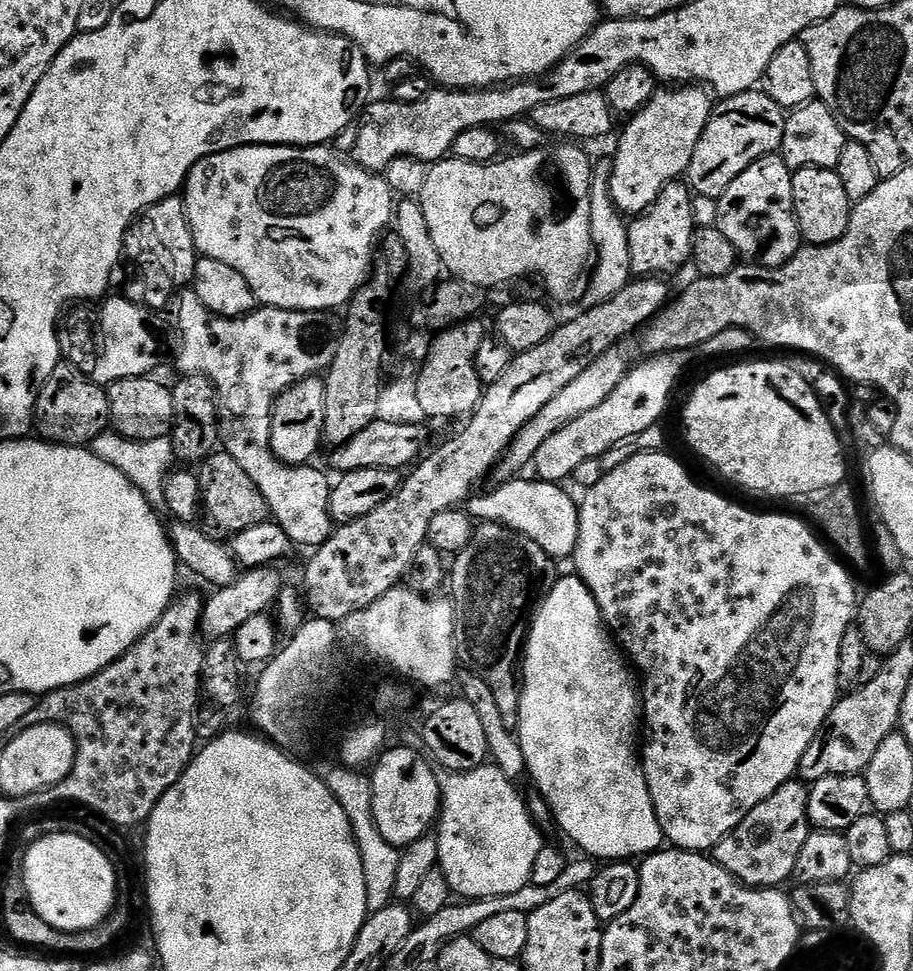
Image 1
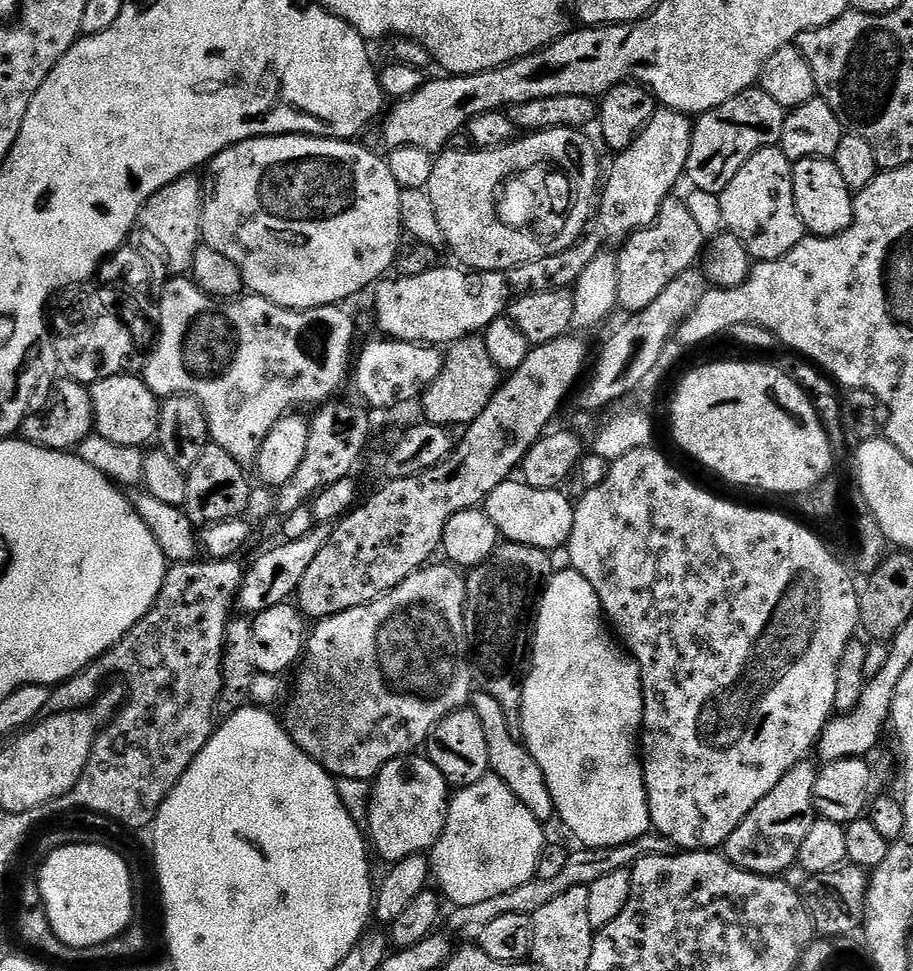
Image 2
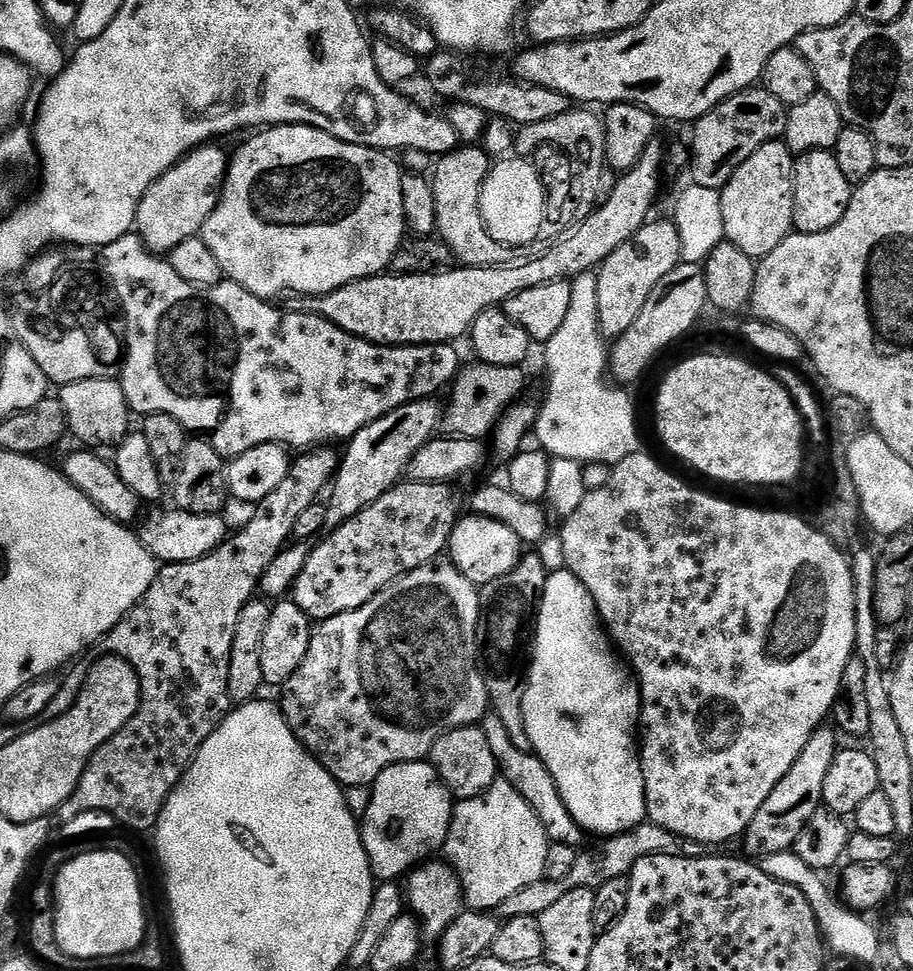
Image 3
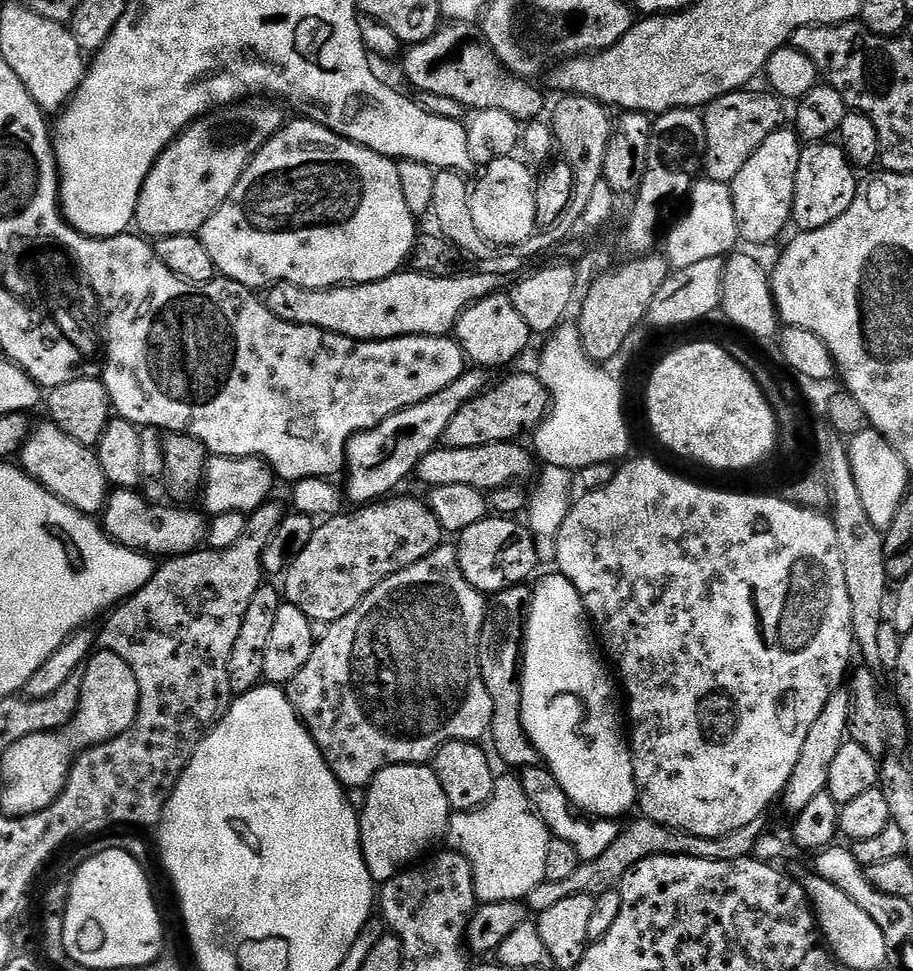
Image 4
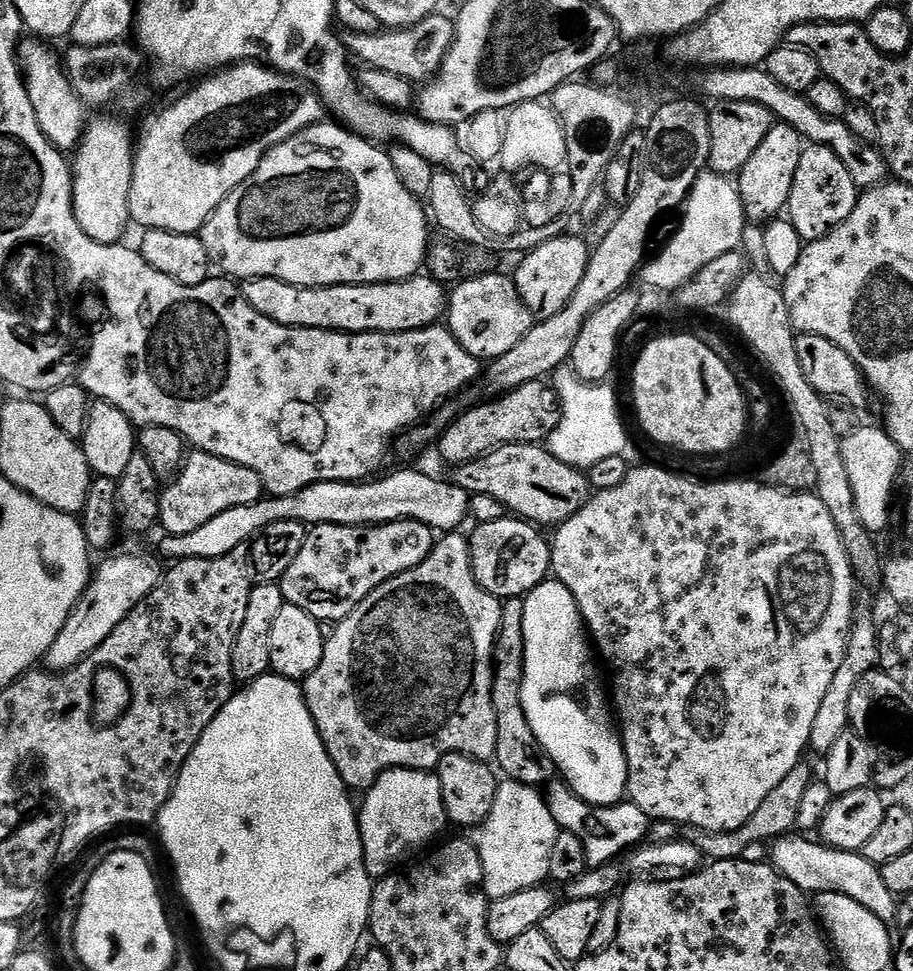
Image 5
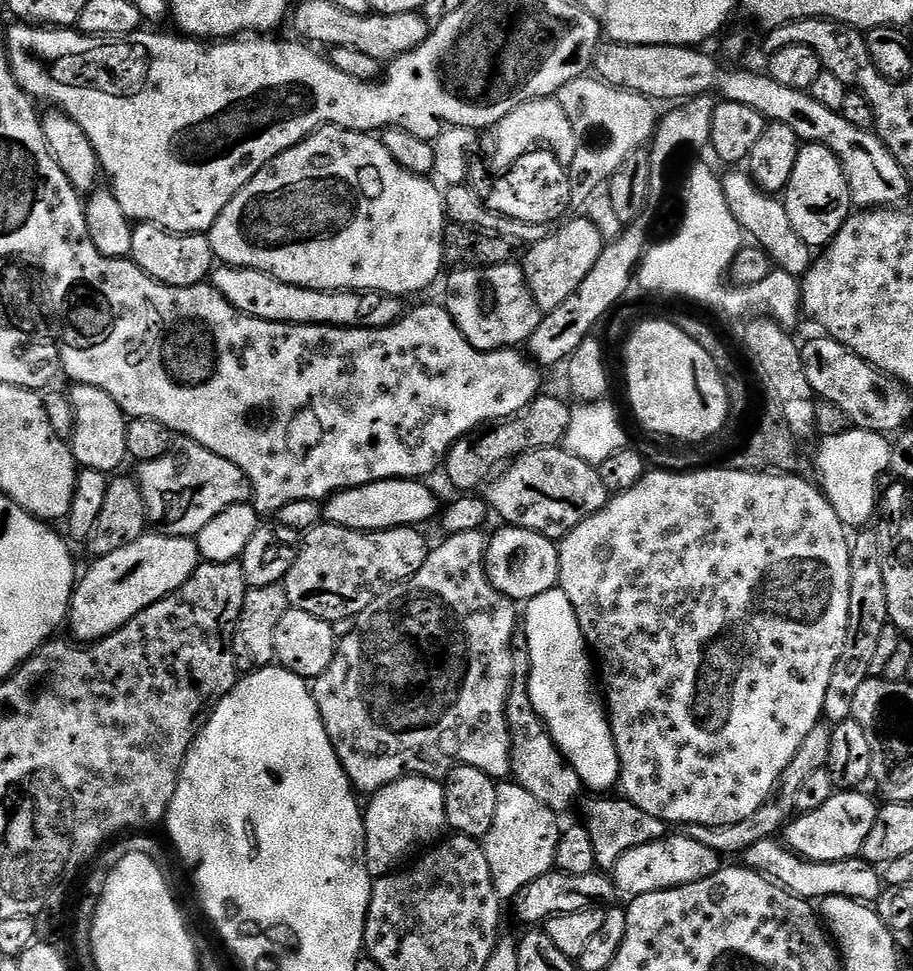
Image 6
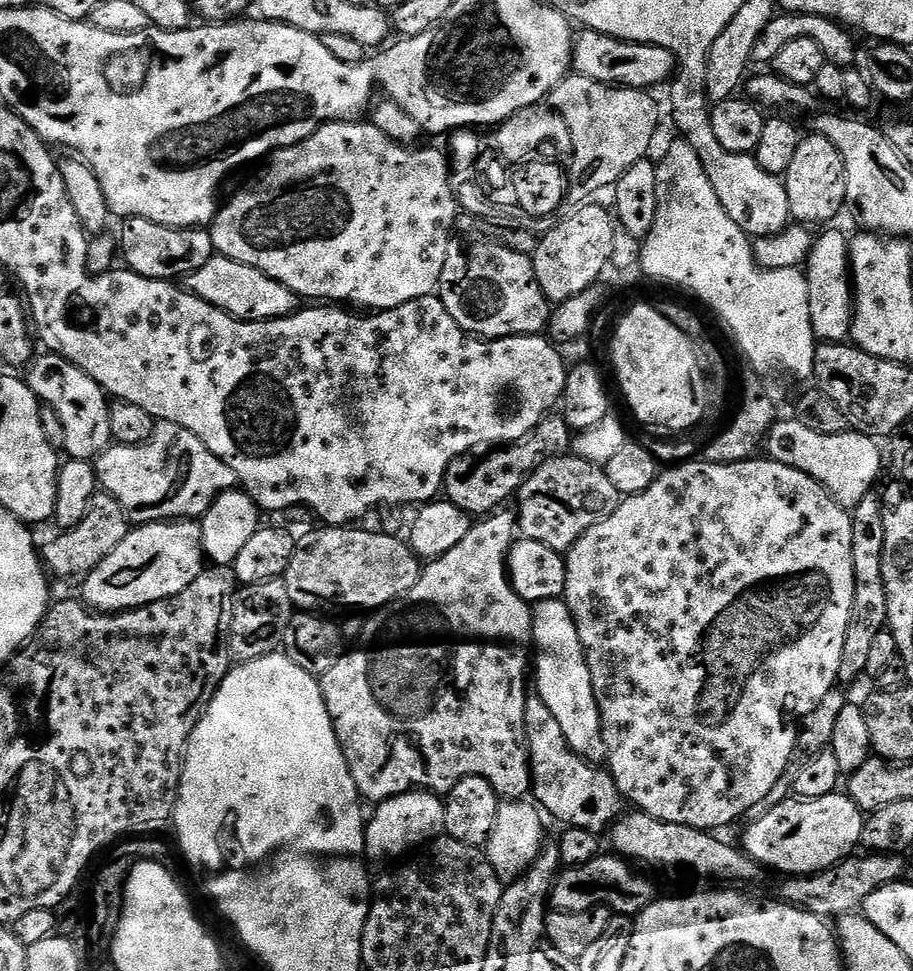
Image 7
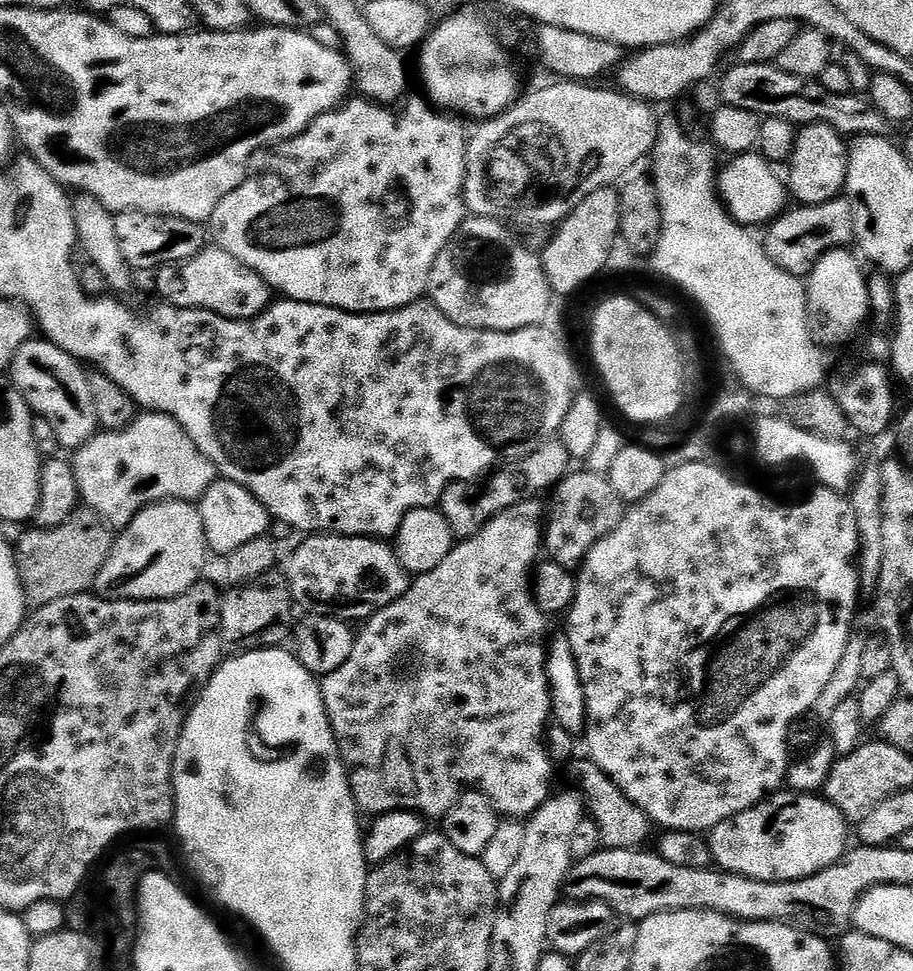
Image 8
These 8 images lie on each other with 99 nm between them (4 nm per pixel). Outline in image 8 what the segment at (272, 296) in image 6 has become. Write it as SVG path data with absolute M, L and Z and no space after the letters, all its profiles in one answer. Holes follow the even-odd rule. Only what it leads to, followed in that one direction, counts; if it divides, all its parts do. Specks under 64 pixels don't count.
M206 246L194 258L190 258L185 264L167 264L165 268L155 273L156 288L160 291L159 299L166 304L173 304L179 308L201 308L210 310L219 316L225 316L231 320L253 320L260 316L273 303L274 293L267 282L259 276L246 262L238 262L234 254L226 254L226 250L215 246Z

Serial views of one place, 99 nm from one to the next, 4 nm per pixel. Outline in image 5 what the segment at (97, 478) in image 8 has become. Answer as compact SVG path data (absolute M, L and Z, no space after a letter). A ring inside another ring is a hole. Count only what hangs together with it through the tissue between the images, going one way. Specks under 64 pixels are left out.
M192 450L187 453L183 468L160 493L159 527L167 535L186 535L205 526L212 518L234 507L250 506L259 502L266 489L262 478L254 470L209 452Z

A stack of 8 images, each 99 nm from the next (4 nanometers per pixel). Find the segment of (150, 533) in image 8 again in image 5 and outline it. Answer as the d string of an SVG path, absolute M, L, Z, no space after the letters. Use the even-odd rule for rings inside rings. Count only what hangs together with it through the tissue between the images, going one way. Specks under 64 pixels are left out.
M112 556L104 565L97 567L92 573L92 581L82 598L74 606L70 618L66 618L66 626L54 638L54 646L44 655L43 663L49 672L68 672L76 668L87 656L94 654L110 634L142 602L154 591L162 579L161 561L151 556Z

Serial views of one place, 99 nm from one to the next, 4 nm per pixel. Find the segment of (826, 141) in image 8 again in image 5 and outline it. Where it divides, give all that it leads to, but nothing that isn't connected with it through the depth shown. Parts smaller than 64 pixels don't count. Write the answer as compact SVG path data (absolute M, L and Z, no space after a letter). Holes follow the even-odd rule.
M821 144L805 147L798 158L798 170L794 170L794 186L790 186L790 198L786 209L786 219L792 223L794 230L798 230L801 241L817 240L830 234L846 218L850 218L850 210L854 210L858 189L850 170L842 166L838 154Z

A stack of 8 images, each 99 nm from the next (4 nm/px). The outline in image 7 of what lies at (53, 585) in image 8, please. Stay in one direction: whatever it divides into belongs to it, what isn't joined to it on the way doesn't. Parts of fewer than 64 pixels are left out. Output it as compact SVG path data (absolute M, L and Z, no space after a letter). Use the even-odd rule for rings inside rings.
M98 490L90 498L90 510L78 526L63 529L48 545L42 548L42 563L53 577L61 576L64 580L76 580L88 576L122 543L130 531L130 521L124 507L109 492Z

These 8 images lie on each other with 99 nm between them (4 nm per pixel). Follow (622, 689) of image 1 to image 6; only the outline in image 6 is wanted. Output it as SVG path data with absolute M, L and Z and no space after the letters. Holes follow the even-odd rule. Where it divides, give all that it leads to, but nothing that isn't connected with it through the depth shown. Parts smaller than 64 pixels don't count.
M559 586L546 590L546 594L538 594L538 598L527 601L522 612L522 630L528 639L530 650L530 670L528 671L528 693L530 702L534 702L534 710L543 718L544 725L560 747L560 753L567 758L568 764L578 770L578 778L585 789L593 788L593 793L604 794L607 788L616 788L620 782L620 759L614 746L612 724L608 720L605 701L598 691L594 679L594 660L586 638L582 634L582 626L578 626L578 614L574 606L570 606L570 598Z

